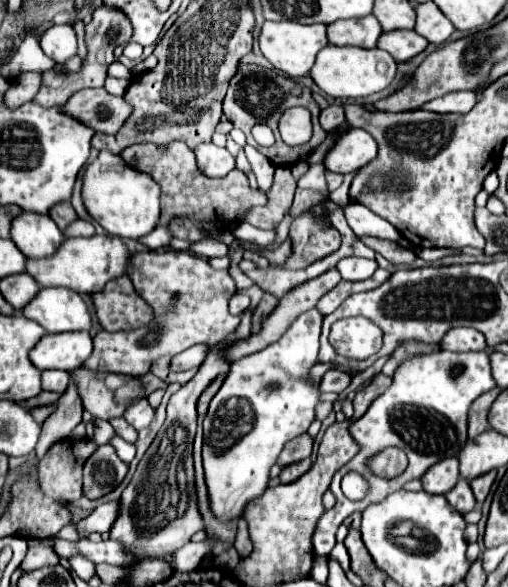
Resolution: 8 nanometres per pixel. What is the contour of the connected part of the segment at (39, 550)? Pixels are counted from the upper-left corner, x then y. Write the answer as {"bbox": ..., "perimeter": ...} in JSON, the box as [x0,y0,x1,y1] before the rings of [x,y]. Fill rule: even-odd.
{"bbox":[19,545,59,571],"perimeter":[[[35,545],[35,547],[29,547],[29,551],[19,567],[21,567],[21,571],[33,571],[33,569],[39,569],[45,565],[57,565],[57,563],[59,563],[59,555],[53,551],[53,547]]]}

